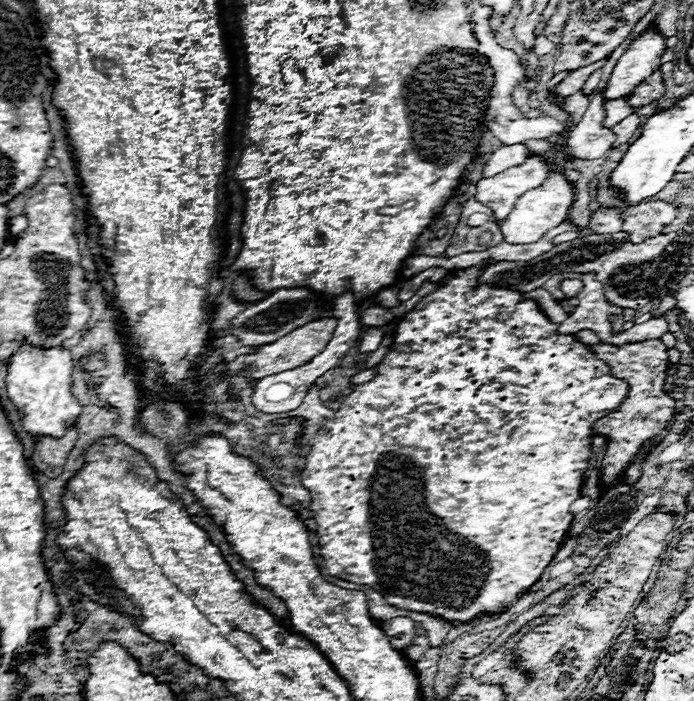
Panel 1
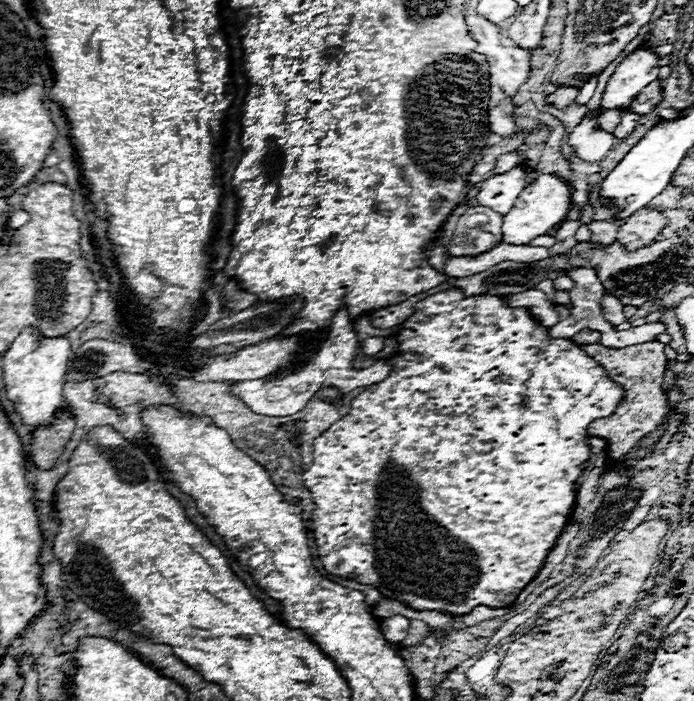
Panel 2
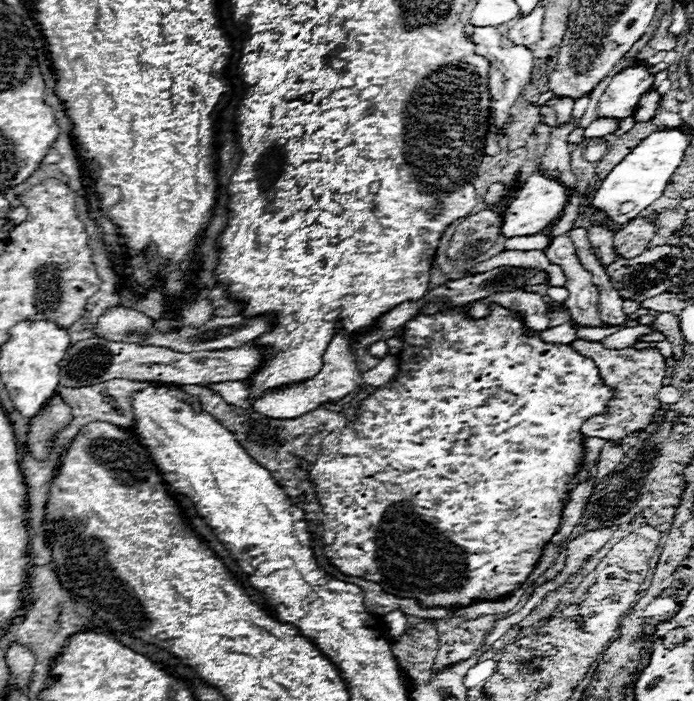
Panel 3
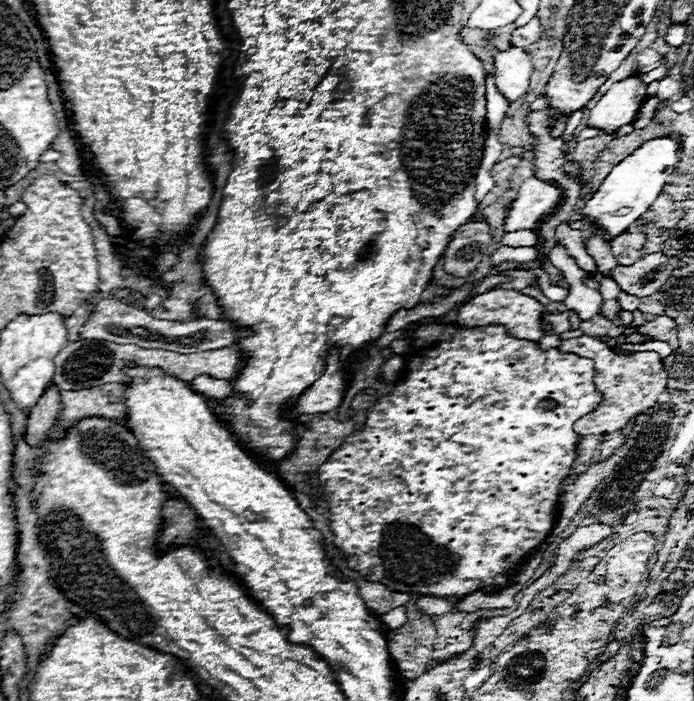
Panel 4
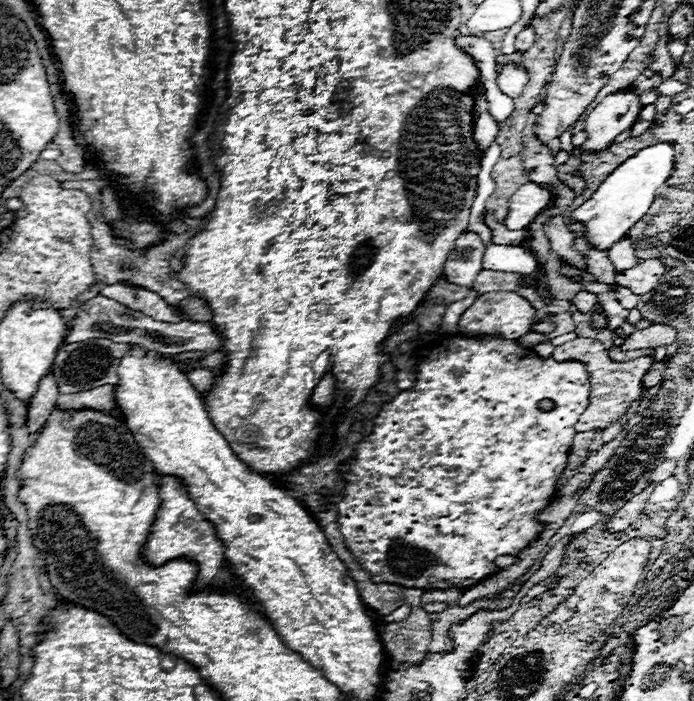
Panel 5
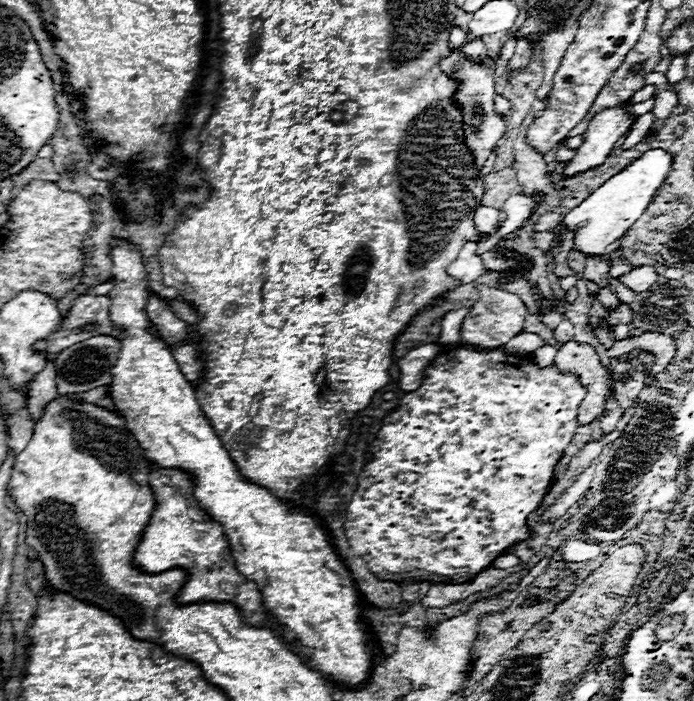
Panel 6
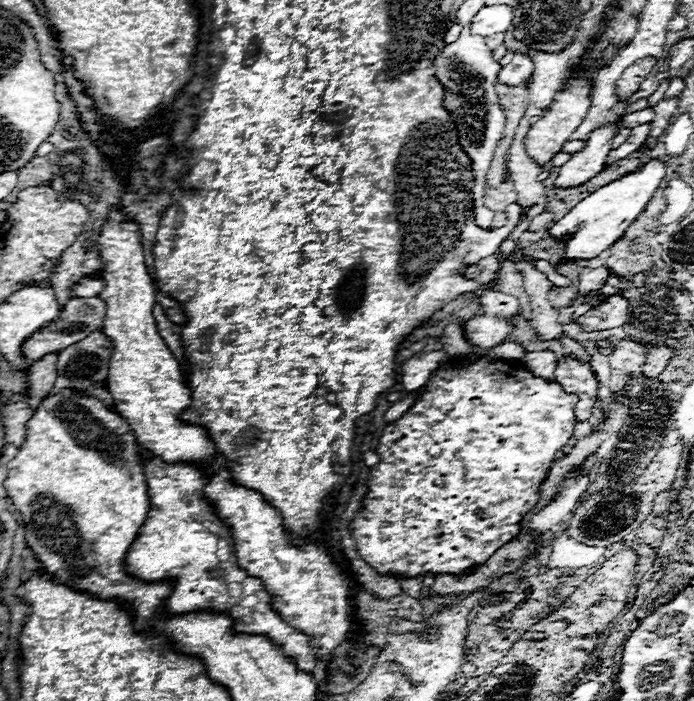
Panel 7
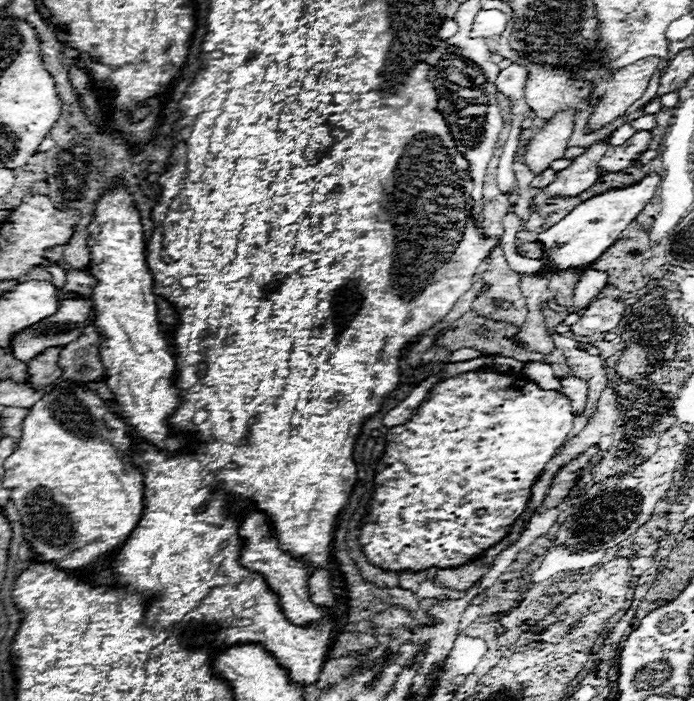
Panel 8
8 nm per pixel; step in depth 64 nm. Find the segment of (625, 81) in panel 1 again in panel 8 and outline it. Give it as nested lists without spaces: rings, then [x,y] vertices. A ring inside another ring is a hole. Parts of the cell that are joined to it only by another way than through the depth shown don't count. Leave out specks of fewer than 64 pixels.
[[[600,140],[600,142],[594,142],[590,148],[586,148],[586,152],[578,156],[576,160],[572,160],[572,164],[566,170],[560,170],[556,174],[556,180],[550,186],[546,186],[546,194],[576,196],[588,190],[600,178],[598,162],[606,154],[608,146],[610,146],[608,140]]]

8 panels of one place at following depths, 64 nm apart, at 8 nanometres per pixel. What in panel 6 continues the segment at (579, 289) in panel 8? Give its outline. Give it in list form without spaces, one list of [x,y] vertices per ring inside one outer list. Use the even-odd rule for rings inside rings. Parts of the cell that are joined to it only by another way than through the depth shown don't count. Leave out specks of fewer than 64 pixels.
[[[588,256],[586,268],[582,272],[582,278],[584,280],[592,280],[598,286],[608,286],[608,282],[612,280],[610,274],[608,274],[608,270],[610,270],[610,264],[608,262],[602,262],[600,256]]]

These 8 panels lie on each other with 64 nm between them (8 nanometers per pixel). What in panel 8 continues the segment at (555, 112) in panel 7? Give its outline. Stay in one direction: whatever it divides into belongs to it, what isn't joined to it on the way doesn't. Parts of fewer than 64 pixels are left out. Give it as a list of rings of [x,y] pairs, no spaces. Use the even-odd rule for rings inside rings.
[[[560,110],[554,118],[546,120],[538,132],[534,132],[526,144],[524,162],[536,174],[542,174],[556,158],[564,156],[568,138],[574,128],[576,112]]]

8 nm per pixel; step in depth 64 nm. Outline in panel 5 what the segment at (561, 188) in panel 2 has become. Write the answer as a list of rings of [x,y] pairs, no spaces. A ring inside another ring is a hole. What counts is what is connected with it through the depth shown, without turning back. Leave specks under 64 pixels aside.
[[[526,182],[516,190],[516,194],[510,198],[508,216],[504,220],[504,226],[508,230],[522,230],[528,228],[528,224],[550,206],[554,194],[550,188],[542,188],[540,184]]]

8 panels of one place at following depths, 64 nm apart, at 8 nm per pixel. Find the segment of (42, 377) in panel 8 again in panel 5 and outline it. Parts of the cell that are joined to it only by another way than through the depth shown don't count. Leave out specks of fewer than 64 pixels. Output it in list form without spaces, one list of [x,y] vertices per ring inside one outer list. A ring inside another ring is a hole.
[[[50,372],[50,376],[42,378],[42,384],[38,392],[34,394],[34,400],[28,404],[28,432],[30,434],[42,432],[42,428],[48,422],[48,416],[56,408],[58,394],[60,394],[58,384],[54,384],[52,372]]]

